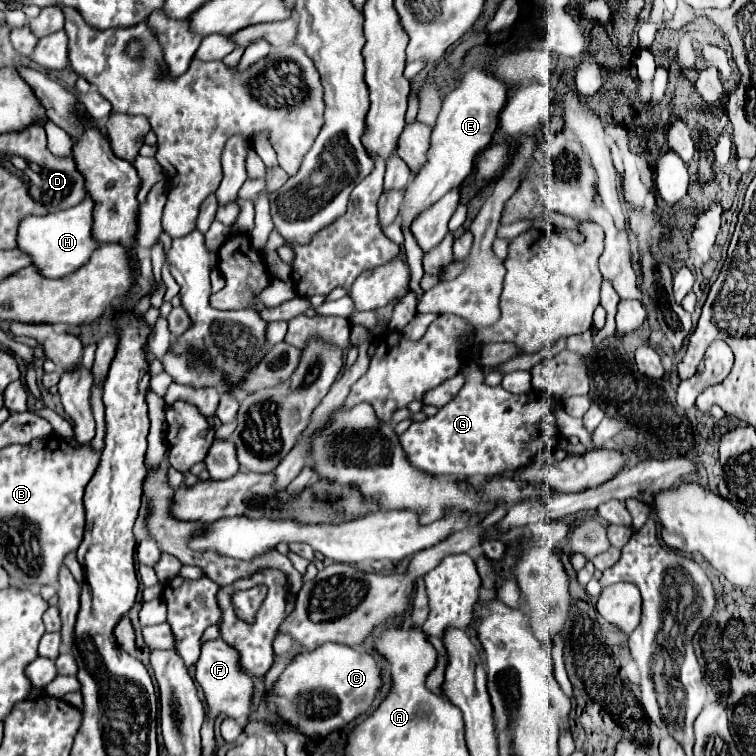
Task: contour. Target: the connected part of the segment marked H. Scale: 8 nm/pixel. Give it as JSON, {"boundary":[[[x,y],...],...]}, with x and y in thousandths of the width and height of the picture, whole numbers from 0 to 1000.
{"boundary":[[[114,262],[103,272],[95,272],[90,278],[69,280],[61,286],[34,286],[24,302],[21,328],[40,339],[42,352],[50,357],[58,368],[82,368],[103,357],[116,347],[116,339],[130,325],[130,320],[122,315],[122,278],[124,267]]]}

